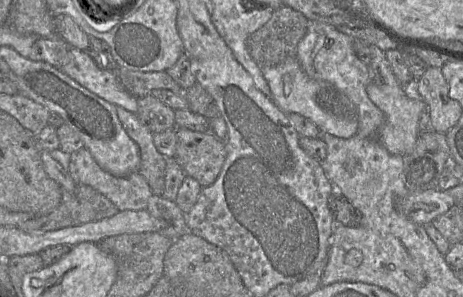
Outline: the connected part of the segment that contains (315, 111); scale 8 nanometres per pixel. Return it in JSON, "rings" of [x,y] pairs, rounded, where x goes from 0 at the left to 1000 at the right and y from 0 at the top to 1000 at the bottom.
{"rings":[[[641,192],[618,195],[596,222],[568,229],[585,330],[618,384],[644,380],[672,404],[693,441],[732,465],[756,465],[773,438],[773,374],[765,347],[711,276],[667,259]]]}

